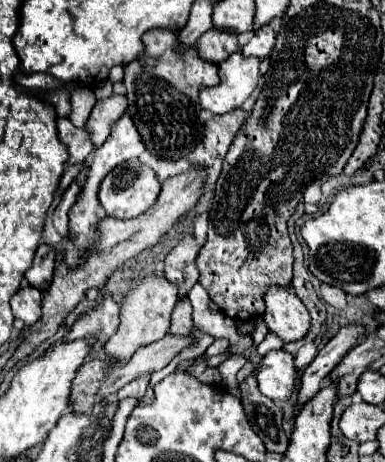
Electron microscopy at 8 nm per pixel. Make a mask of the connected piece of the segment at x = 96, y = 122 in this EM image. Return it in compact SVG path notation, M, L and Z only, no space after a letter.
M112 95L106 99L96 101L92 115L86 123L86 129L90 133L94 149L98 149L106 137L110 135L110 125L126 111L126 97L124 95Z

